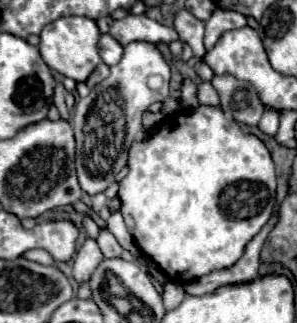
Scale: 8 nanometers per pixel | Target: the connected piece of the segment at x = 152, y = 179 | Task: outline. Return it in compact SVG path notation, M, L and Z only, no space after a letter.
M199 106L195 108L193 112L177 112L177 114L171 114L167 116L161 126L157 128L157 132L149 134L147 140L143 142L135 142L129 150L129 174L121 180L121 188L119 188L119 198L123 202L123 208L121 208L121 214L125 218L125 224L127 224L127 230L131 232L131 236L135 238L135 244L141 248L141 252L145 256L149 256L155 264L159 264L159 268L167 274L167 278L175 284L185 284L189 280L195 280L195 278L201 278L213 270L221 270L221 268L229 268L233 266L241 256L243 256L243 250L247 246L247 242L267 224L267 220L271 218L271 212L273 212L273 206L275 206L275 166L273 166L273 160L271 160L271 154L269 150L265 148L265 144L257 138L257 136L251 136L251 134L243 134L241 128L237 126L235 120L227 120L223 110L217 106L217 108L211 108L211 106Z

